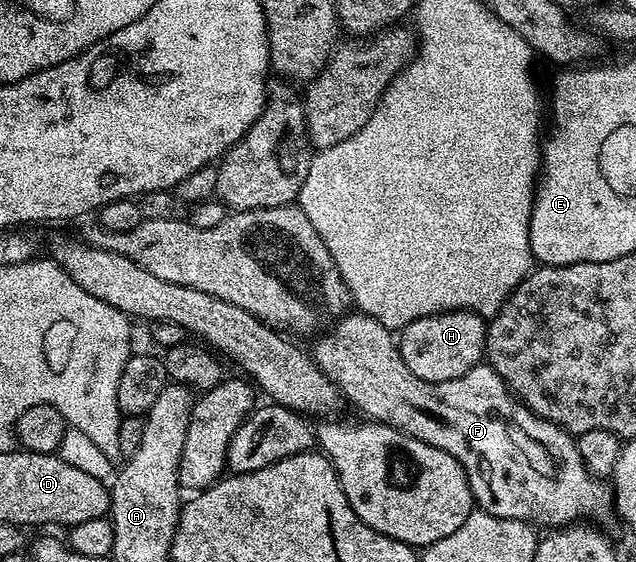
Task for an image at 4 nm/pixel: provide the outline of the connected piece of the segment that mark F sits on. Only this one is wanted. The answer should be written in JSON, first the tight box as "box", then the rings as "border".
{"box":[310,310,613,530],"border":[[[359,310],[353,311],[351,314],[341,316],[325,332],[328,333],[313,348],[310,348],[310,355],[315,360],[317,367],[322,370],[322,374],[326,374],[326,378],[330,378],[330,382],[340,389],[341,397],[347,403],[349,400],[358,411],[366,412],[369,421],[378,424],[389,424],[391,428],[397,428],[399,432],[405,432],[407,436],[418,438],[430,446],[438,446],[438,450],[446,450],[446,454],[450,454],[450,458],[457,460],[462,466],[462,470],[466,470],[466,478],[470,482],[472,498],[475,507],[479,511],[489,512],[498,518],[525,520],[530,525],[539,526],[541,529],[544,527],[544,530],[555,530],[571,526],[577,522],[604,520],[608,515],[613,515],[613,489],[601,477],[588,471],[584,456],[576,446],[576,436],[571,432],[567,432],[565,428],[561,428],[559,424],[554,423],[552,420],[543,420],[540,416],[535,416],[522,401],[517,400],[512,395],[507,382],[487,362],[476,364],[469,372],[462,374],[462,378],[450,378],[450,382],[426,382],[422,378],[418,378],[418,374],[411,372],[406,366],[406,362],[402,362],[402,354],[393,333],[386,326],[382,326],[382,322],[378,322],[372,316],[366,316]]]}

